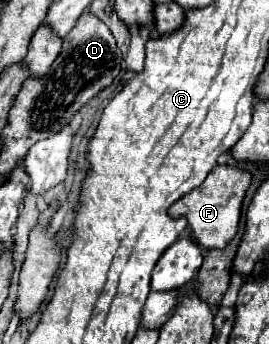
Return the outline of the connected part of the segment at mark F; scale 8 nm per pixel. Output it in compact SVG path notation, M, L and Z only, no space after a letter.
M215 166L197 190L189 192L185 198L177 200L169 208L169 216L185 218L189 236L203 250L225 248L237 232L239 216L241 216L241 200L245 196L245 190L249 188L249 184L251 184L251 174L247 170L241 170L237 166Z

